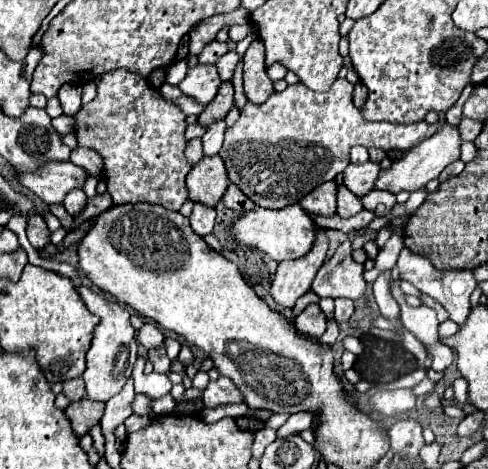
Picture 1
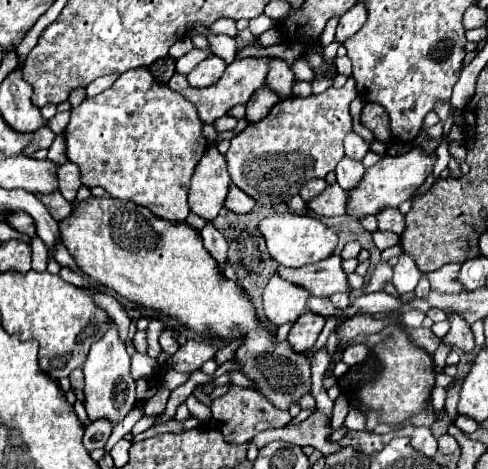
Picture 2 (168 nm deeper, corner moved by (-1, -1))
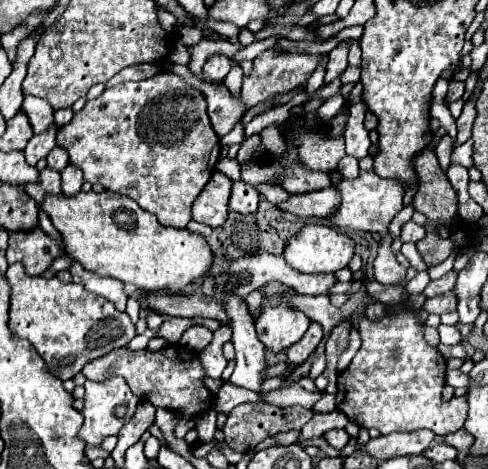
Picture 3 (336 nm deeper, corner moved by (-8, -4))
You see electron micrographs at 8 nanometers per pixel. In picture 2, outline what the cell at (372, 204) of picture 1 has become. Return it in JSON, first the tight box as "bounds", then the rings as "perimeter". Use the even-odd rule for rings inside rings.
{"bounds":[377,209,405,235],"perimeter":[[[399,209],[381,211],[381,215],[377,215],[377,221],[379,221],[381,231],[393,231],[397,235],[405,231],[405,215],[401,215]]]}

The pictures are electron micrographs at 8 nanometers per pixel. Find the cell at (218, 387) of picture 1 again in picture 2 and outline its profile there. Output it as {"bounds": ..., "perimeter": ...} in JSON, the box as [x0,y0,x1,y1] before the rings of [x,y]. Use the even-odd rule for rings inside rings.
{"bounds":[211,385,293,445],"perimeter":[[[231,385],[231,391],[227,395],[215,399],[211,405],[211,411],[213,411],[213,419],[221,423],[219,431],[223,433],[223,439],[233,445],[249,443],[257,433],[261,433],[265,429],[287,427],[293,419],[289,415],[289,411],[281,411],[281,409],[273,407],[273,403],[269,403],[257,389],[253,391],[253,389],[243,389],[237,385]]]}

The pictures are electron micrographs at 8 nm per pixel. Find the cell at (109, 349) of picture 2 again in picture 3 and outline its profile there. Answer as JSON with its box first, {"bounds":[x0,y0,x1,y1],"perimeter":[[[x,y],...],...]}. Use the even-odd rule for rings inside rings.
{"bounds":[80,376,140,446],"perimeter":[[[120,376],[106,378],[104,382],[84,382],[84,388],[86,388],[84,410],[82,410],[84,426],[80,430],[80,438],[84,438],[84,442],[90,446],[98,446],[104,436],[118,434],[120,428],[132,420],[140,400],[132,396],[132,390],[128,388],[128,384],[124,384],[124,378]]]}

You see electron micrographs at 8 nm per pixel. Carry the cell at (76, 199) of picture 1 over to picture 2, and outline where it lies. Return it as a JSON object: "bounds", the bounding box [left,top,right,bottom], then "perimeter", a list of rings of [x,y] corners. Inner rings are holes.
{"bounds":[57,161,81,203],"perimeter":[[[71,161],[59,165],[57,169],[57,179],[59,179],[59,191],[61,195],[73,203],[75,201],[75,195],[77,195],[77,189],[81,187],[81,181],[79,181],[79,167],[73,165]]]}

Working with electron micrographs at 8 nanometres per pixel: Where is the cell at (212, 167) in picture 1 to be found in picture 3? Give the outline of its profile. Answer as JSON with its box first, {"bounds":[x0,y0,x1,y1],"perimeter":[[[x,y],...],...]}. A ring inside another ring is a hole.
{"bounds":[192,170,234,228],"perimeter":[[[214,170],[212,178],[208,180],[208,186],[204,186],[204,190],[200,192],[200,196],[192,206],[192,218],[212,228],[222,226],[228,214],[232,184],[234,182],[226,174],[222,174],[220,170]]]}

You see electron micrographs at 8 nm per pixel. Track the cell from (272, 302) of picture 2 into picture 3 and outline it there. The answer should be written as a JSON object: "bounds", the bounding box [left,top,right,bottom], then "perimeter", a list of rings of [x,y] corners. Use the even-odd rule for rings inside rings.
{"bounds":[256,302,312,352],"perimeter":[[[280,302],[280,306],[268,306],[268,310],[264,310],[256,322],[256,332],[266,348],[280,352],[298,342],[310,322],[312,320],[304,312],[292,310],[292,306],[284,306],[284,302]]]}

